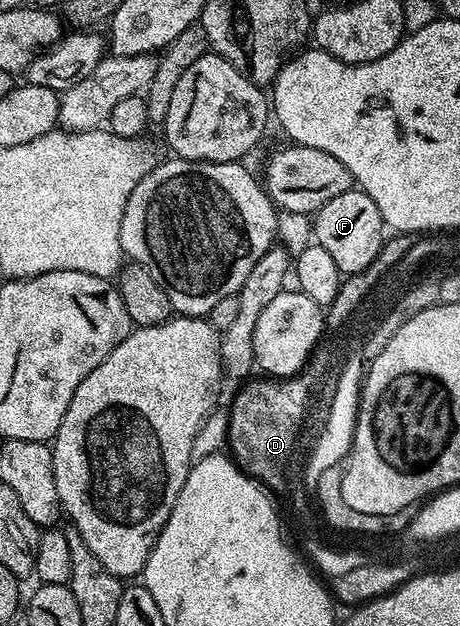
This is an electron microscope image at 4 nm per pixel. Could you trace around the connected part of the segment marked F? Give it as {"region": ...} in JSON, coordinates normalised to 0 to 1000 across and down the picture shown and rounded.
{"region":[[[776,299],[748,305],[748,312],[730,312],[730,318],[713,318],[713,324],[704,324],[678,347],[680,383],[722,407],[730,427],[739,427],[748,439],[791,433],[813,419],[835,390],[830,366],[835,355],[826,331]]]}

